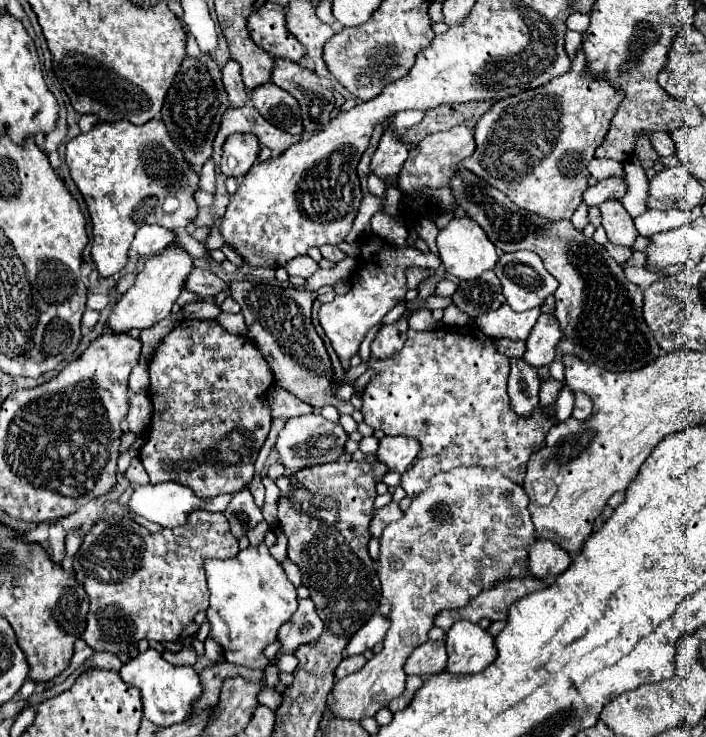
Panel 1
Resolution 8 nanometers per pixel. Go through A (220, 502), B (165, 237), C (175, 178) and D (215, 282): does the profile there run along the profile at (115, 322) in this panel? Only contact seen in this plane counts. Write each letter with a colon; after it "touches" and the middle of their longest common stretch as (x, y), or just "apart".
A: apart
B: touches (162, 250)
C: touches (186, 250)
D: touches (188, 276)

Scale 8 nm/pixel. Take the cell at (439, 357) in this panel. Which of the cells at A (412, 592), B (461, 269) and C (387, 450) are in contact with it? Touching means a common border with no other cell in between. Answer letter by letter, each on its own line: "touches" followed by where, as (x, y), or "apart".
A: touches (469, 465)
B: apart
C: touches (413, 438)

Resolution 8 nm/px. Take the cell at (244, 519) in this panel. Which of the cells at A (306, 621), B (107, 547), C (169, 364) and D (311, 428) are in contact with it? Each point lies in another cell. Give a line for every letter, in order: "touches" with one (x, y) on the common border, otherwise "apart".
A: apart
B: touches (228, 526)
C: touches (238, 490)
D: apart

